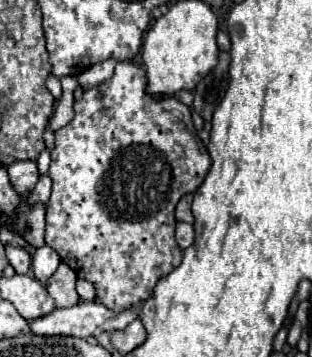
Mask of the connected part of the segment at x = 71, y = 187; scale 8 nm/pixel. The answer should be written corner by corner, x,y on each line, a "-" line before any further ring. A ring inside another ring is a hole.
119,62
115,68
115,74
107,82
87,90
83,98
75,102
75,118
67,126
55,132
55,148
51,152
51,168
49,168
49,178
53,180
53,192
51,192
51,200
47,204
47,214
45,214
47,216
45,242
61,256
61,260
67,266
71,266
77,272
77,276
87,278
95,284
101,304
105,304
107,308
115,312
133,308
135,304
153,296
153,288
157,280
169,274
173,268
177,268
177,264
181,264
181,248
175,242
175,224
177,224
175,206
181,200
181,196
195,192
201,186
201,182
205,180
209,172
209,166
211,166
211,160
209,160
207,148
203,146
203,142
199,140
193,128
191,110
183,102
179,102
175,96
165,96
165,100
157,100
157,96
149,96
149,92
145,92
145,70
133,62

